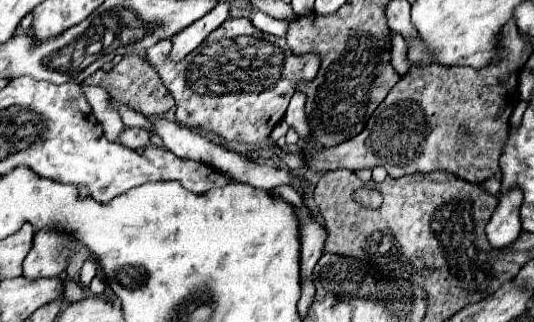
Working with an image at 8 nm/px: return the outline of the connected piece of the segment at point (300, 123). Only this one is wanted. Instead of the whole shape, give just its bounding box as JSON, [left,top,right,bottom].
[283,92,309,138]

